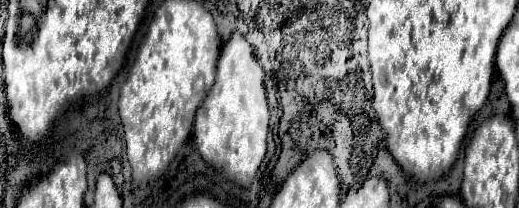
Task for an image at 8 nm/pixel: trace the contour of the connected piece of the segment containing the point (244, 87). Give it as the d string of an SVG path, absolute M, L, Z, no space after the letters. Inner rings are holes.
M232 33L220 47L216 63L216 81L200 103L194 119L194 141L204 161L222 169L222 173L250 187L264 155L268 139L268 101L264 91L264 71L258 65L250 43L240 33Z

